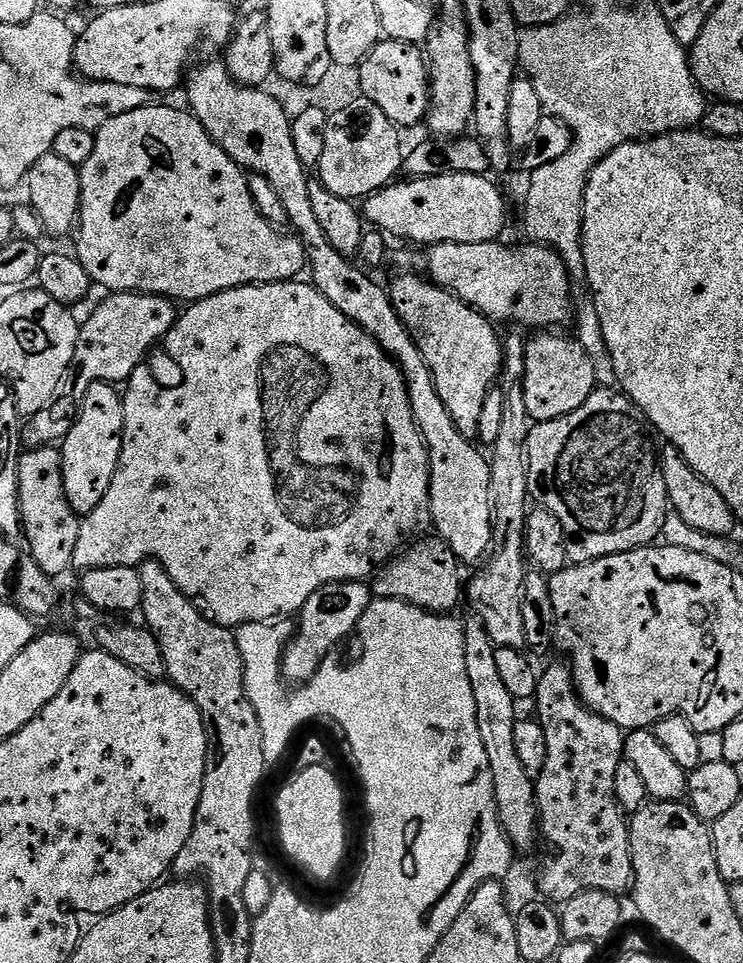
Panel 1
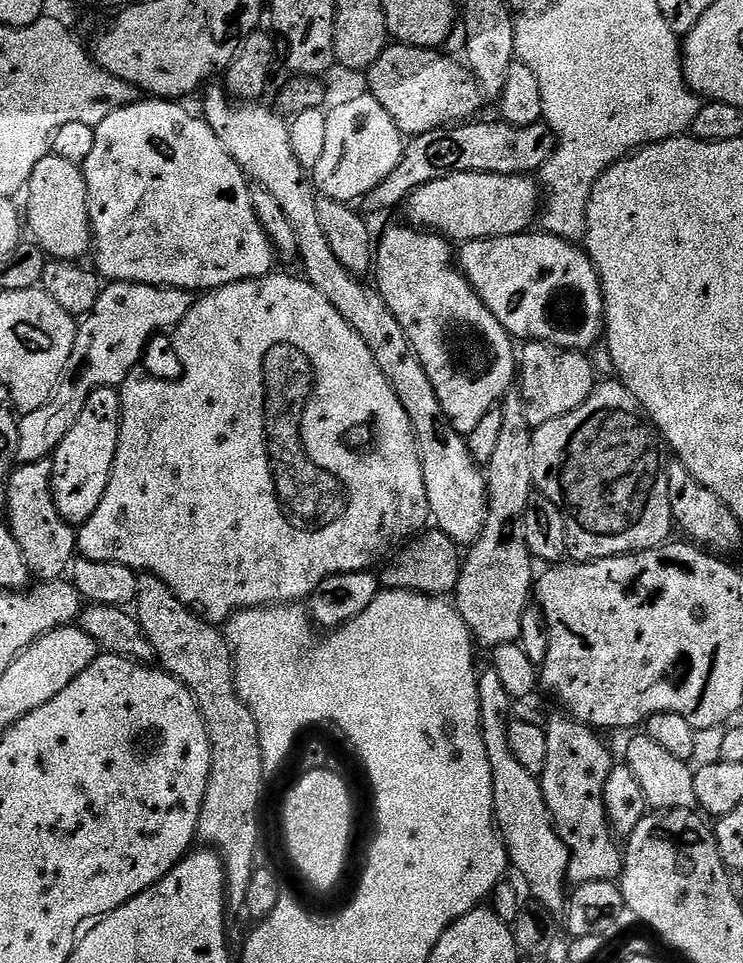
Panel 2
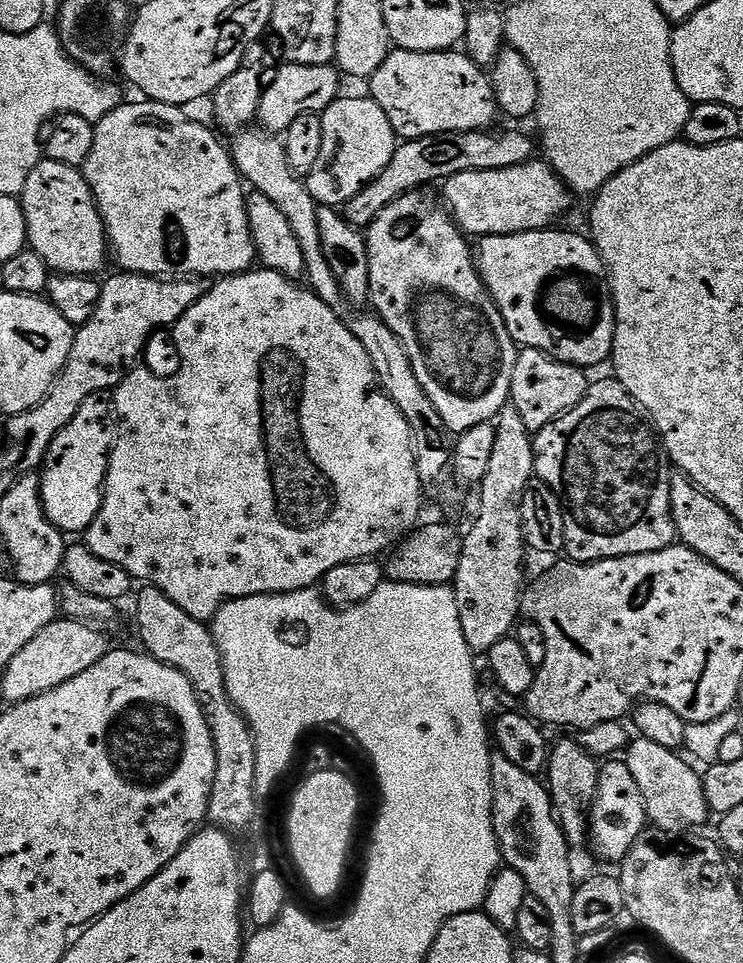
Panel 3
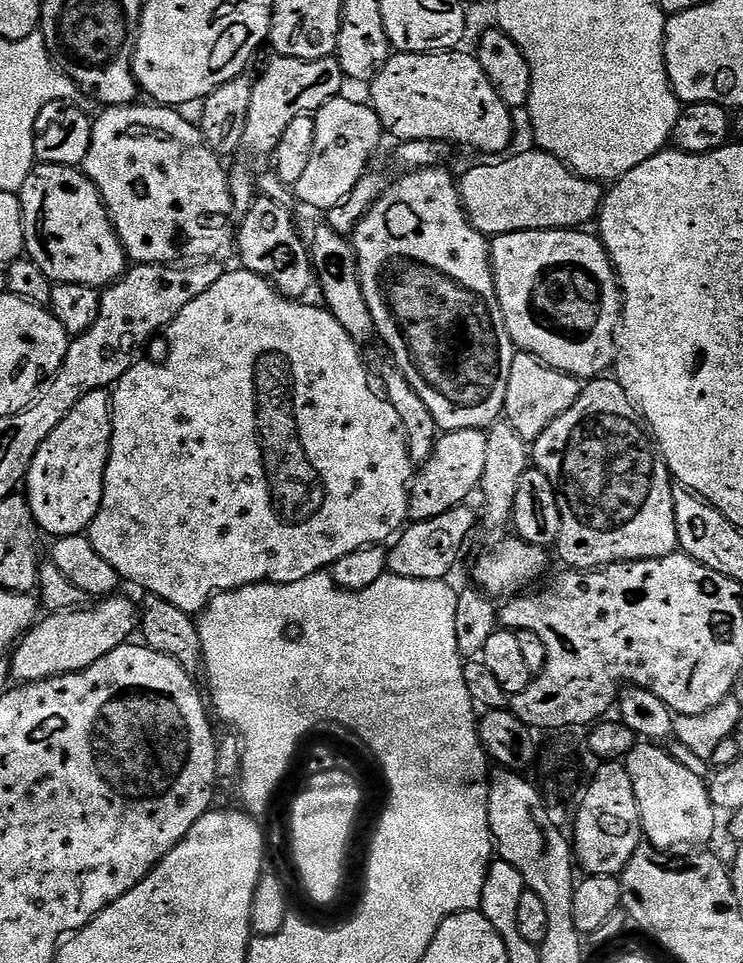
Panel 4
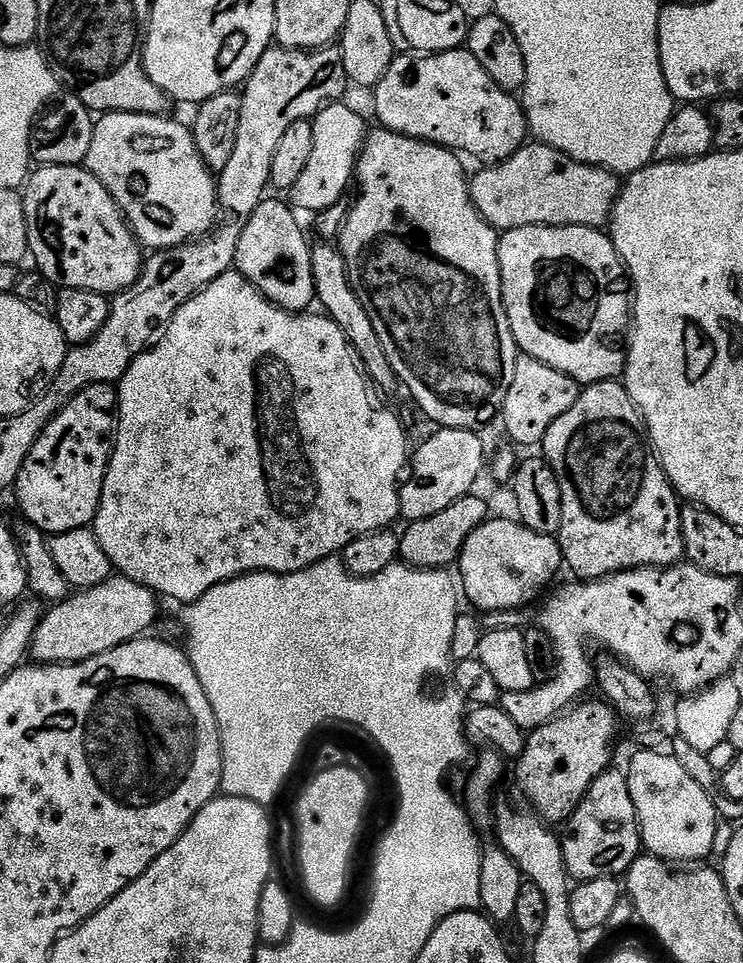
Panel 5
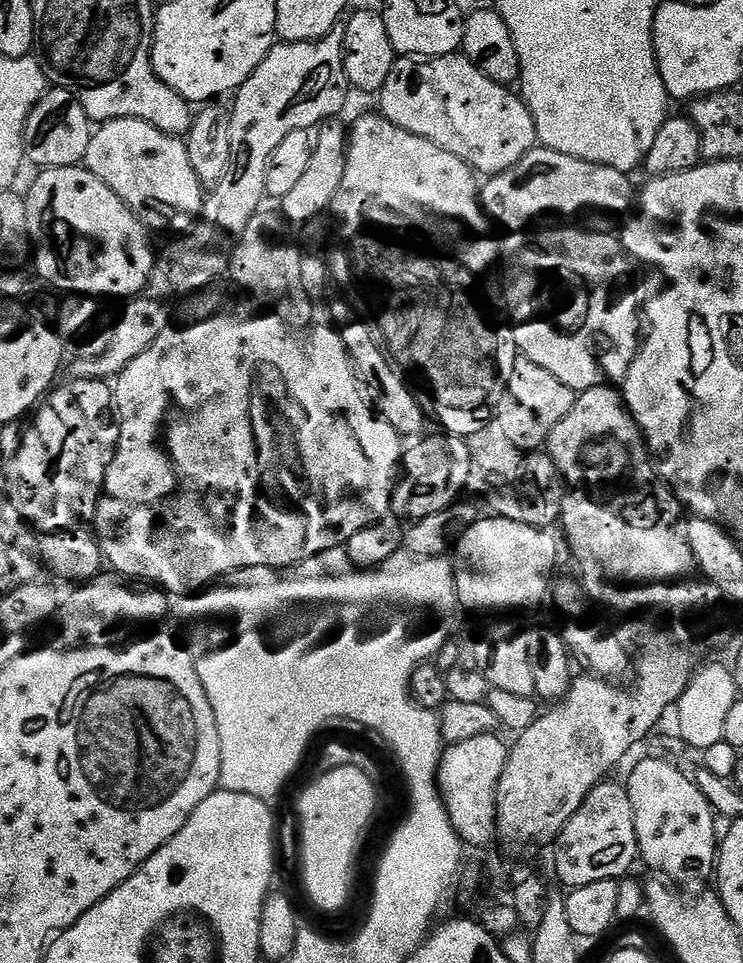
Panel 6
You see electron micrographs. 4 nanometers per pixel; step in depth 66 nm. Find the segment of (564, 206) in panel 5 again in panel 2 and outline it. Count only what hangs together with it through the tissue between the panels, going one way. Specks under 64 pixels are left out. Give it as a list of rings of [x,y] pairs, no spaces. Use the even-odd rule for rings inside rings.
[[[463,172],[462,174],[450,174],[446,178],[438,178],[426,186],[417,188],[408,197],[406,209],[408,208],[408,216],[413,220],[409,221],[413,225],[424,230],[435,230],[449,241],[463,242],[466,240],[490,240],[494,236],[518,236],[522,232],[529,231],[531,224],[528,223],[531,220],[533,223],[537,219],[538,205],[541,200],[541,189],[531,175],[503,176],[485,172]]]

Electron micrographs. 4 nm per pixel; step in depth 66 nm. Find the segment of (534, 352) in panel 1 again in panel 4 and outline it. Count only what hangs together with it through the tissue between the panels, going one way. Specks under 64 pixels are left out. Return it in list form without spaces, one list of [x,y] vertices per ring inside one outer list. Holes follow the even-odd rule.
[[[517,351],[514,362],[510,362],[510,382],[506,382],[506,402],[504,403],[503,419],[514,430],[518,430],[518,438],[525,442],[534,442],[574,402],[580,397],[581,381],[575,376],[554,370],[548,364],[543,364],[539,358],[529,352]]]

